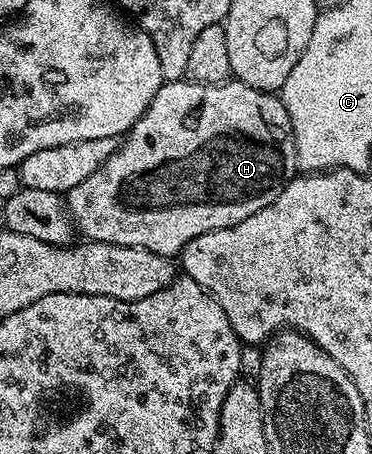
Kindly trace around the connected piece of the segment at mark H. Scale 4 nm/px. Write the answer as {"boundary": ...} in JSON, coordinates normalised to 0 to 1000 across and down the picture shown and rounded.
{"boundary":[[[505,176],[444,181],[427,194],[427,203],[417,203],[417,211],[384,247],[384,256],[374,256],[368,271],[352,280],[344,295],[333,297],[315,333],[277,363],[255,370],[255,379],[245,379],[245,388],[234,388],[234,396],[223,396],[223,405],[202,405],[202,414],[185,419],[180,460],[204,513],[210,518],[228,515],[218,520],[242,533],[285,533],[301,542],[384,546],[395,555],[417,555],[427,564],[462,570],[468,564],[484,562],[487,548],[513,529],[524,529],[524,520],[546,520],[556,511],[589,502],[621,502],[632,493],[664,485],[664,476],[696,467],[696,458],[718,458],[718,449],[728,449],[728,441],[739,441],[739,432],[750,432],[750,423],[761,423],[766,405],[793,390],[801,374],[782,256],[742,205],[675,194],[634,176],[589,185],[535,185]]]}

